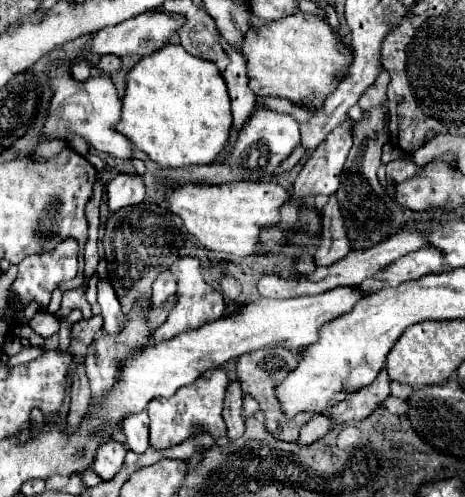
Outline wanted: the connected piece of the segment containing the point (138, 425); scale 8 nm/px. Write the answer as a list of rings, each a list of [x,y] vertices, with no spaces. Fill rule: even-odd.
[[[146,411],[130,415],[128,419],[122,419],[120,429],[124,431],[126,445],[132,451],[144,453],[148,449],[148,413]]]

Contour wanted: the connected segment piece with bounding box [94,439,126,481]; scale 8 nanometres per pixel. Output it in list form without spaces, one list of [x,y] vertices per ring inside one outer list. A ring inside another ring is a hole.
[[[112,439],[100,445],[98,455],[96,455],[96,461],[94,461],[94,471],[96,471],[104,481],[110,481],[110,479],[112,479],[112,449],[118,451],[118,453],[126,453],[124,445],[120,445],[118,441],[112,441]]]

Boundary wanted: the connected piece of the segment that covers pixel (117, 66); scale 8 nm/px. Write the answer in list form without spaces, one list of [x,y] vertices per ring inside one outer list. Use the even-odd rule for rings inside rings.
[[[102,55],[96,67],[102,69],[104,73],[114,75],[114,73],[118,73],[122,69],[122,59],[120,57],[114,57],[114,55]]]

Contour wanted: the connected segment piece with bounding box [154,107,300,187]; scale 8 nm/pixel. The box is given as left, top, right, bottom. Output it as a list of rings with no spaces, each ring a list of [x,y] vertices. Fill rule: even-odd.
[[[258,107],[250,121],[242,127],[238,133],[238,141],[230,151],[230,157],[212,163],[208,167],[184,167],[184,169],[172,169],[162,167],[154,175],[160,177],[160,185],[172,187],[186,181],[208,181],[208,183],[228,183],[228,181],[258,181],[262,177],[270,177],[284,159],[290,157],[290,153],[300,145],[300,125],[292,115],[276,113],[268,107]]]

